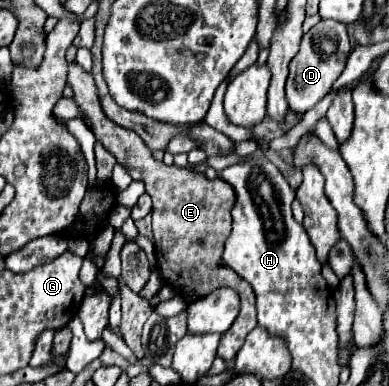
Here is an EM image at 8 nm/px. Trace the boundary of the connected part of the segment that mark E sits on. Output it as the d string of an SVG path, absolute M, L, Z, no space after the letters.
M76 62L68 66L68 84L74 88L74 100L84 110L84 114L92 120L92 132L96 130L96 140L104 144L108 152L112 152L120 166L128 170L134 180L144 182L146 192L152 198L152 230L154 230L154 244L156 244L156 260L164 282L170 282L178 292L196 290L200 296L212 292L214 288L228 286L240 294L242 308L228 332L222 334L218 356L226 362L232 362L242 348L250 330L256 328L256 298L246 280L242 280L230 268L224 270L220 266L220 256L224 250L224 240L232 230L232 204L236 200L234 190L222 178L206 180L204 174L196 174L190 168L166 166L164 162L156 162L148 146L144 146L142 138L136 136L132 130L116 126L102 110L100 98L96 94L94 78L84 72Z

